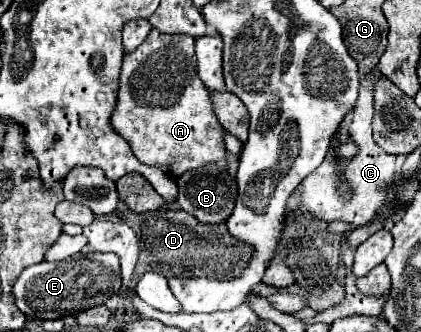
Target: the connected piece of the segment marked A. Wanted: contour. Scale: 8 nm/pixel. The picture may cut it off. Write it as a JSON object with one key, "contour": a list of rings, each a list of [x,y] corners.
{"contour":[[[152,30],[144,44],[124,56],[112,128],[126,138],[140,162],[158,166],[170,176],[206,164],[226,168],[224,128],[214,116],[210,92],[196,76],[194,38]]]}

